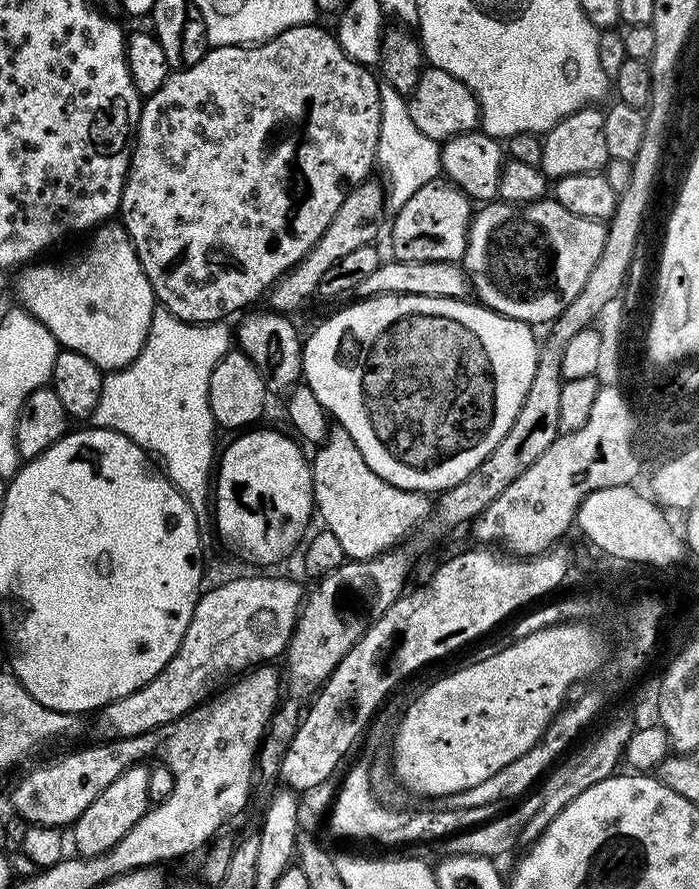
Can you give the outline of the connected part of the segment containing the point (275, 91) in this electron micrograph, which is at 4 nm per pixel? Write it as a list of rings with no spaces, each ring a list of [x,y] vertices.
[[[316,22],[299,24],[272,40],[265,40],[263,44],[209,47],[206,55],[194,62],[194,66],[169,71],[166,82],[162,82],[162,86],[141,103],[140,121],[136,127],[136,139],[132,142],[132,157],[118,216],[128,231],[159,307],[187,324],[224,322],[229,319],[227,316],[235,317],[241,310],[255,305],[252,303],[303,260],[304,255],[324,236],[326,226],[330,226],[330,218],[338,214],[338,206],[342,206],[349,192],[373,175],[382,118],[379,100],[381,81],[376,76],[372,77],[371,67],[351,60],[329,29],[327,32],[318,25]]]

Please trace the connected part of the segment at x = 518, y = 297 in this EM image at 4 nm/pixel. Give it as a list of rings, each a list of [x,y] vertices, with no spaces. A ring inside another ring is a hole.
[[[554,198],[535,200],[532,204],[488,202],[481,208],[484,209],[473,215],[472,225],[468,227],[468,245],[462,261],[475,299],[511,320],[520,320],[529,326],[551,325],[564,313],[564,308],[578,298],[582,286],[586,286],[598,254],[602,254],[605,225],[599,220],[575,216]]]

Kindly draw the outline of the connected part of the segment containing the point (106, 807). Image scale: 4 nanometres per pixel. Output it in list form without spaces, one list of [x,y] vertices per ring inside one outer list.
[[[141,762],[122,770],[122,774],[118,774],[118,778],[114,778],[114,782],[110,782],[110,786],[106,786],[106,790],[102,790],[102,794],[98,794],[98,798],[94,798],[94,802],[90,802],[86,810],[82,810],[82,814],[70,828],[71,847],[73,844],[80,851],[77,853],[81,857],[98,856],[102,852],[108,852],[122,838],[126,838],[134,822],[138,822],[148,813],[148,769],[149,765]]]

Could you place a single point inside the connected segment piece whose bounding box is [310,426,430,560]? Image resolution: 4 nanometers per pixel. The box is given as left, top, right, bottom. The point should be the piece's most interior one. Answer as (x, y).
(368, 515)

